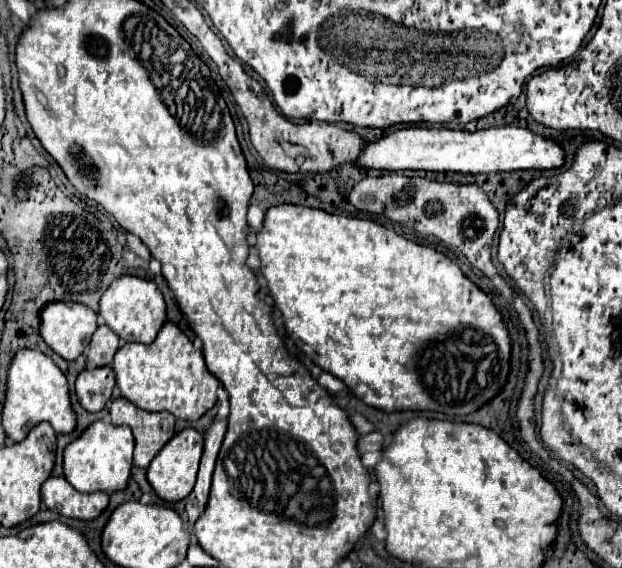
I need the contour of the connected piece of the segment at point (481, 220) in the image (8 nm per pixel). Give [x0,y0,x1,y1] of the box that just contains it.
[348,174,529,312]

